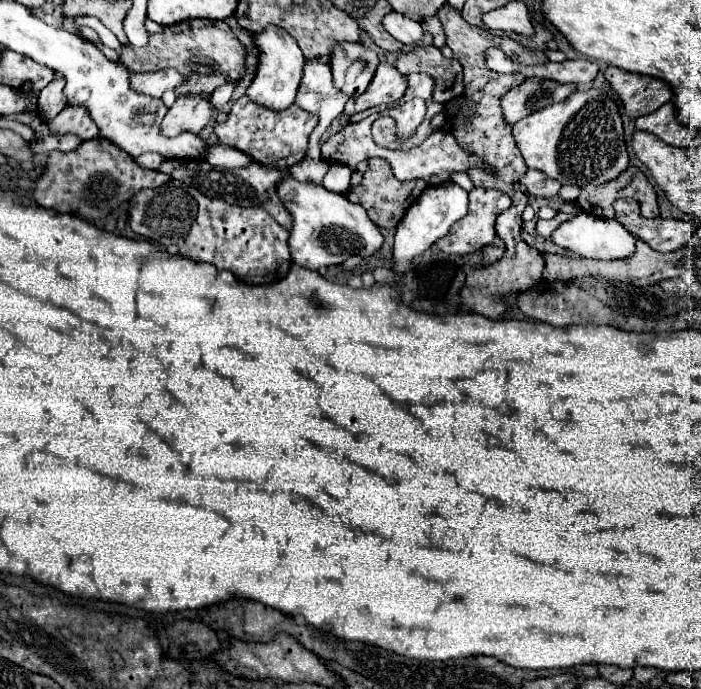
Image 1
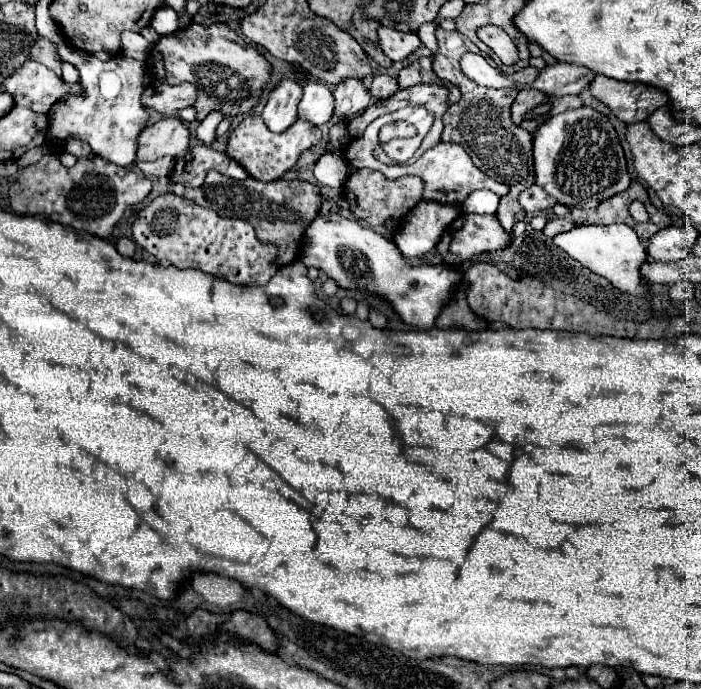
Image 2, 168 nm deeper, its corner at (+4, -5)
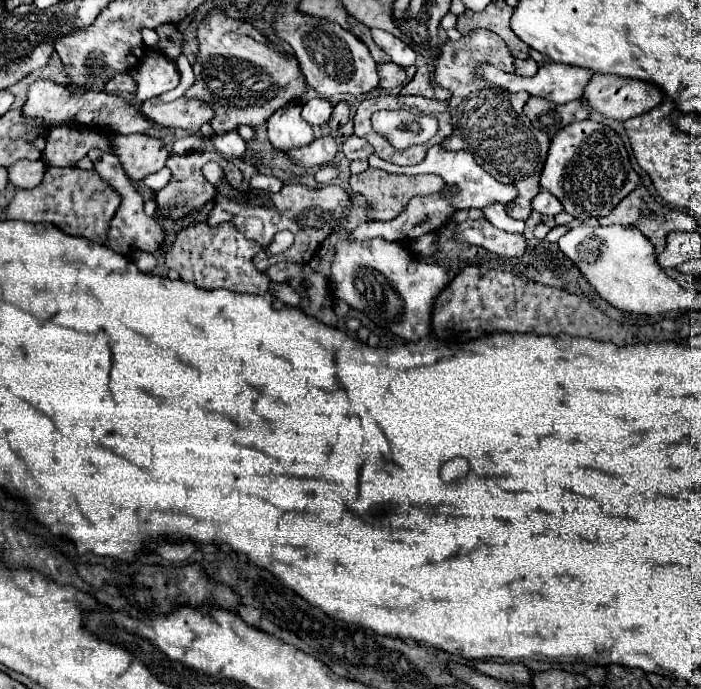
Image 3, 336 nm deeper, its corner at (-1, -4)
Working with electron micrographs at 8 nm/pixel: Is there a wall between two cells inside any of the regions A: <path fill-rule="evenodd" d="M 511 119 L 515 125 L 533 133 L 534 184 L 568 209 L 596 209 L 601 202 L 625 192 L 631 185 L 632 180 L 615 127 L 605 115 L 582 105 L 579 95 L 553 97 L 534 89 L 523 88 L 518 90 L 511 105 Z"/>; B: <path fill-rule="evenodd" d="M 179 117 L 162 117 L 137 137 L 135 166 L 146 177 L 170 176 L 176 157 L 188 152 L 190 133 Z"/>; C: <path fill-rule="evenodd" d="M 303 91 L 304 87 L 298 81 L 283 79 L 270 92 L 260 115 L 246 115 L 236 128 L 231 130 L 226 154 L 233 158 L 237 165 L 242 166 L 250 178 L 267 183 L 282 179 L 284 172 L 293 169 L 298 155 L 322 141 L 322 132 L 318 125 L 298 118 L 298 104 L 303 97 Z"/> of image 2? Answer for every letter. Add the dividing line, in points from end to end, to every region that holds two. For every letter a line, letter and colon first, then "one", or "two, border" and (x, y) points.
A: two, border (582, 105), (553, 115), (533, 133)
B: two, border (175, 159), (172, 156), (163, 156), (152, 162), (138, 161), (135, 163)
C: two, border (260, 114), (262, 122), (271, 131), (276, 133), (283, 132), (298, 119)

